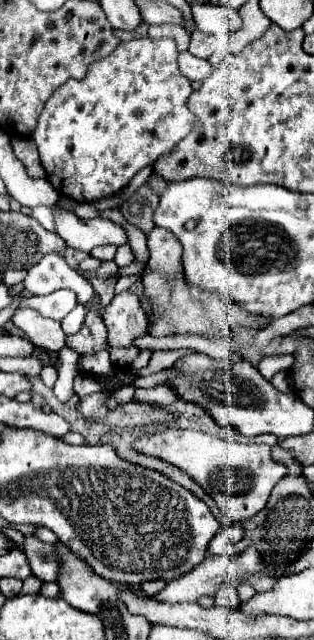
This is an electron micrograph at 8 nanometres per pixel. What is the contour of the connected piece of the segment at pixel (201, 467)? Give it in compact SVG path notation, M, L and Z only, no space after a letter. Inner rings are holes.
M169 428L149 438L143 436L135 442L135 450L163 458L185 470L193 480L197 480L205 488L205 492L215 502L219 502L221 512L227 514L233 522L243 522L263 510L273 486L287 474L287 466L271 458L271 446L267 444L227 442L197 430Z

